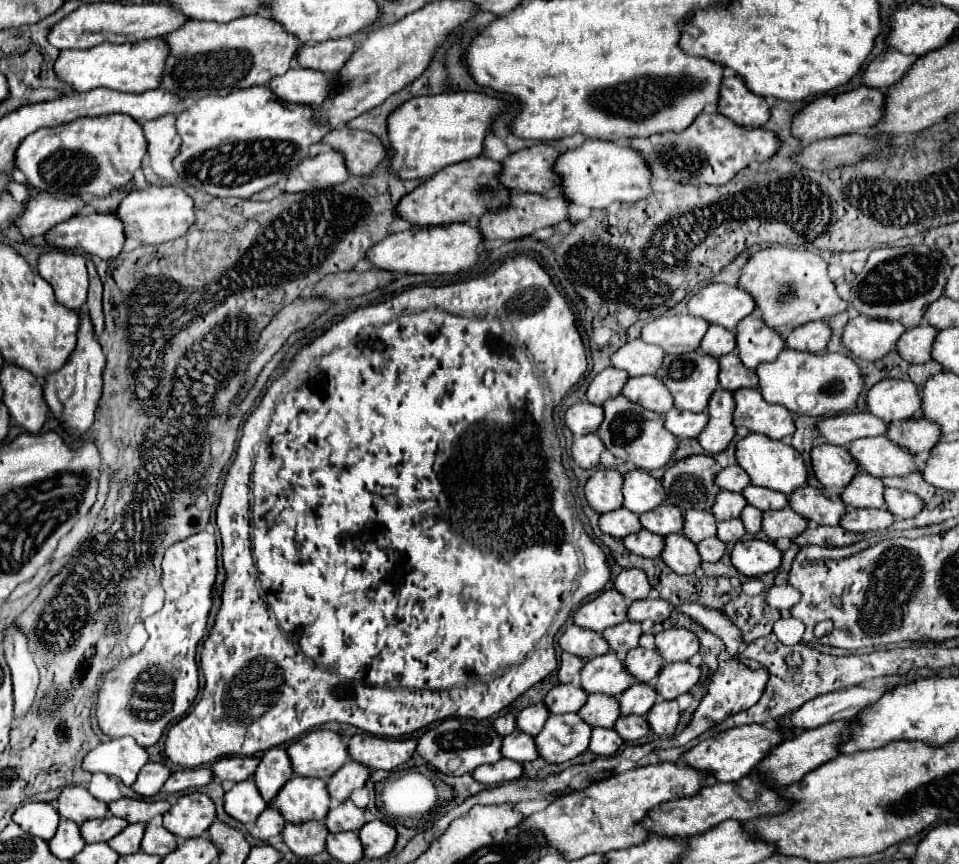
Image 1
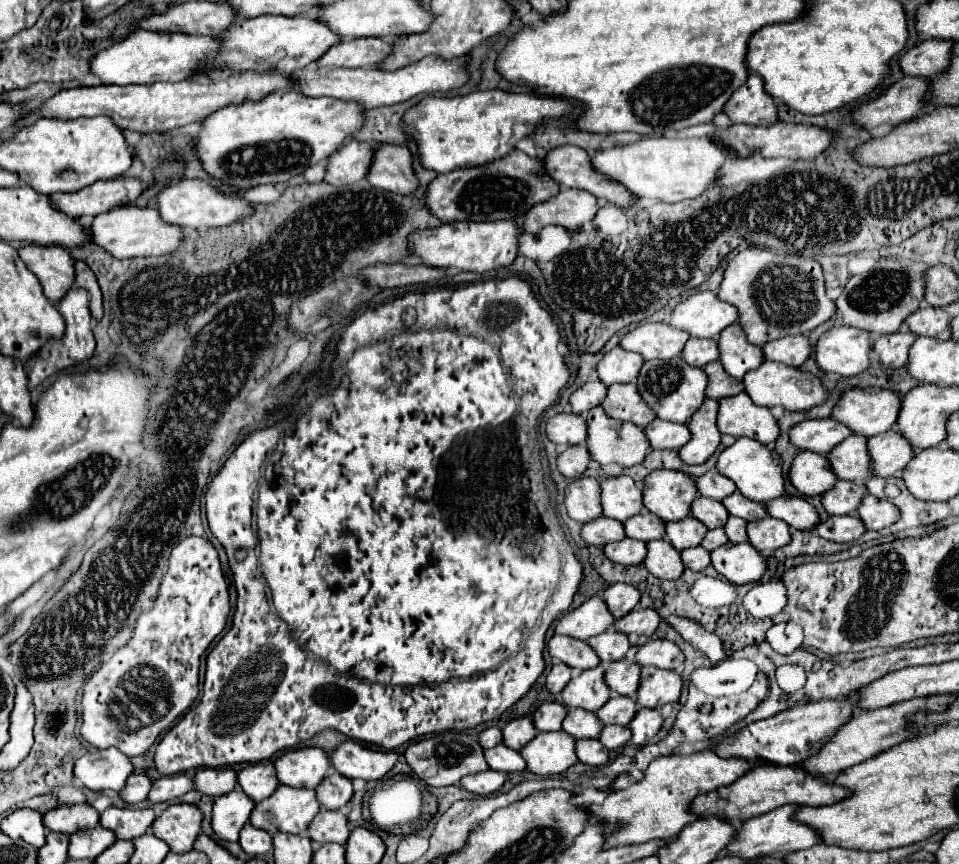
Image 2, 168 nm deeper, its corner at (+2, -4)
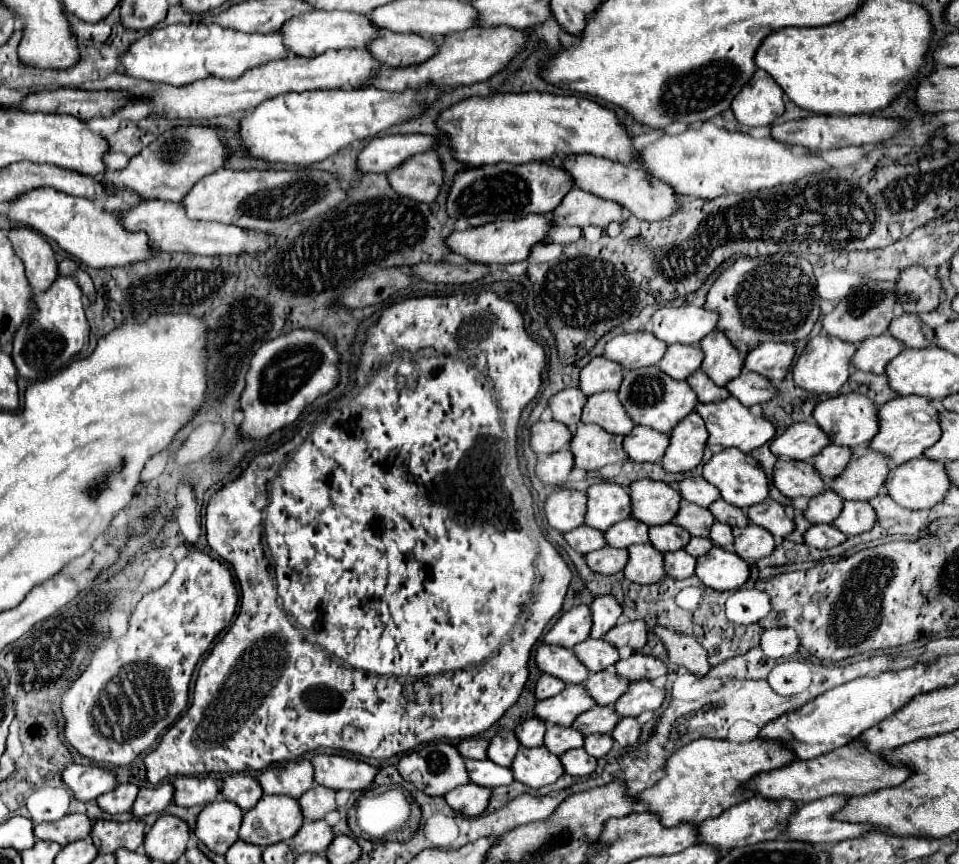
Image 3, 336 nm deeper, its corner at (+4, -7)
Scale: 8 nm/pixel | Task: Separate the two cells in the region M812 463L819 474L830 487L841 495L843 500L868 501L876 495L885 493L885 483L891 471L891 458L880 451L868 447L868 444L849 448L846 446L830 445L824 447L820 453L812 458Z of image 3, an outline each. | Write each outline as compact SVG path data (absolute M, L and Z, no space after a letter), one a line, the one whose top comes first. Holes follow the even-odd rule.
M840 445L824 447L820 453L812 458L812 463L826 482L831 482L845 471L851 459L852 448Z
M863 444L852 448L845 471L830 482L830 487L843 500L868 501L885 493L885 483L891 471L891 458Z

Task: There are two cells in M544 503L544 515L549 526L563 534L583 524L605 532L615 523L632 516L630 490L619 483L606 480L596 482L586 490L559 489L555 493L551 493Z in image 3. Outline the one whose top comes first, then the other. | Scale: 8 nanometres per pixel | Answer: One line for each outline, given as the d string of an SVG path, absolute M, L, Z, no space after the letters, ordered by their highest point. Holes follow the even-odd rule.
M601 480L586 489L585 525L605 532L609 527L632 516L630 490L619 483Z
M559 489L544 502L548 524L560 533L568 533L585 523L587 492L577 489Z

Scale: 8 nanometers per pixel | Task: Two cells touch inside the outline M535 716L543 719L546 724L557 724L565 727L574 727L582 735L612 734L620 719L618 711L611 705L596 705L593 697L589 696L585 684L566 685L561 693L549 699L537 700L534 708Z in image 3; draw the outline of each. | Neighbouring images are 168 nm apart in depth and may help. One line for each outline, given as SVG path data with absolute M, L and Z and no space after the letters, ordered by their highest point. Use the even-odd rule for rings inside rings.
M585 684L566 685L565 689L554 697L537 700L534 712L535 716L543 719L547 725L570 727L579 715L589 711L595 704L596 701L589 696Z
M594 705L589 711L584 711L579 715L573 726L582 735L590 734L612 734L620 716L611 705Z

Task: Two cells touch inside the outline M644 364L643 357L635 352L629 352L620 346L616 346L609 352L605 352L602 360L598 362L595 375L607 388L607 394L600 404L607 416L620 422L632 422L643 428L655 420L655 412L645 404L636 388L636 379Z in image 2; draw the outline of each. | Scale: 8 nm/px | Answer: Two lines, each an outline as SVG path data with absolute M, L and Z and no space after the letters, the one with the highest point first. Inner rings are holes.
M616 346L605 352L602 360L598 362L595 376L606 386L615 383L636 383L643 364L640 354Z
M636 383L611 384L600 405L610 418L620 422L632 422L641 428L656 417L655 412L642 400Z

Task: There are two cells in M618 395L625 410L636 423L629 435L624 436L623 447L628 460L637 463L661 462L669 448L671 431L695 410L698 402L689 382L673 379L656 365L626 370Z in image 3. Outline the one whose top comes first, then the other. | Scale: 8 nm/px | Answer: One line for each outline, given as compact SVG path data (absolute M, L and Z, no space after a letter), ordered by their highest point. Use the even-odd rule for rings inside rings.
M656 365L626 370L618 395L636 425L666 434L670 434L677 423L692 413L698 402L697 395L689 382L673 379Z
M636 425L623 441L628 460L637 463L661 462L669 444L670 434L641 425Z

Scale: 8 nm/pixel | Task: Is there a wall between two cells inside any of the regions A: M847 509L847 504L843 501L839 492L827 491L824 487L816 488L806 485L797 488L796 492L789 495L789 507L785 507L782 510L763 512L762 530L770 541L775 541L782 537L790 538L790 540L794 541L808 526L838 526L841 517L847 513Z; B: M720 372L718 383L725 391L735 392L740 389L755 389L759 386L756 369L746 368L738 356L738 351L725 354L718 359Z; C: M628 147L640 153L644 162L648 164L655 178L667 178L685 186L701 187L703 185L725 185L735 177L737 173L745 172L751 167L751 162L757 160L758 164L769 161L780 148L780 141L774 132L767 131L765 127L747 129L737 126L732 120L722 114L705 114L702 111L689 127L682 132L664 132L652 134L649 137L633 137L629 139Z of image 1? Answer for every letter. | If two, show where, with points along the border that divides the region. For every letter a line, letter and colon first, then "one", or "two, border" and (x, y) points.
A: two, border (789, 507), (802, 515), (811, 524)
B: one
C: one

